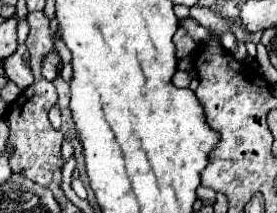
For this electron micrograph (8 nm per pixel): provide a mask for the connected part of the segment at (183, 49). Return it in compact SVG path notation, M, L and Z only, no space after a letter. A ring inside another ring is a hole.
M179 22L179 26L177 26L177 32L175 32L175 36L173 36L173 42L175 42L175 56L177 56L179 60L185 58L185 56L189 56L189 52L197 46L197 44L193 42L193 38L187 36L185 28L181 28L181 22Z

